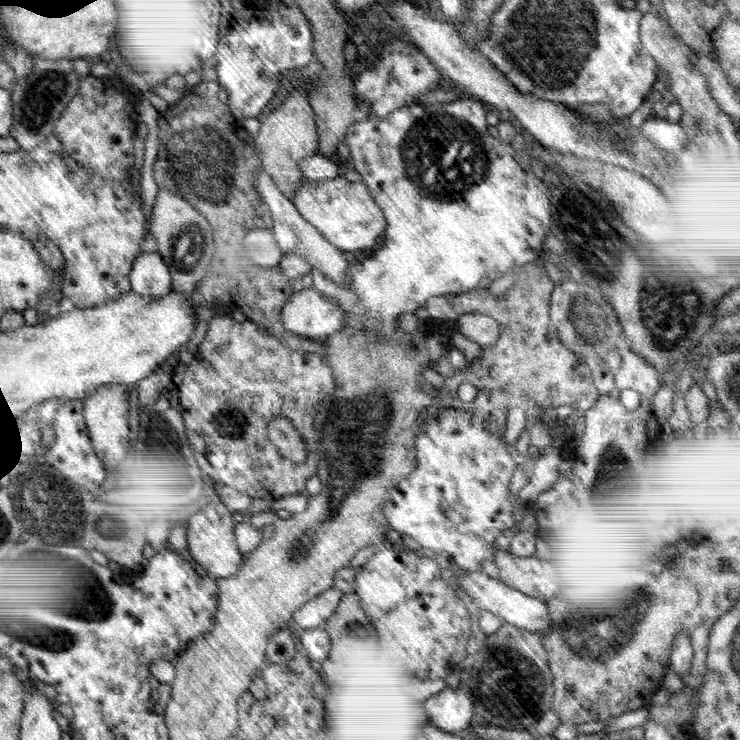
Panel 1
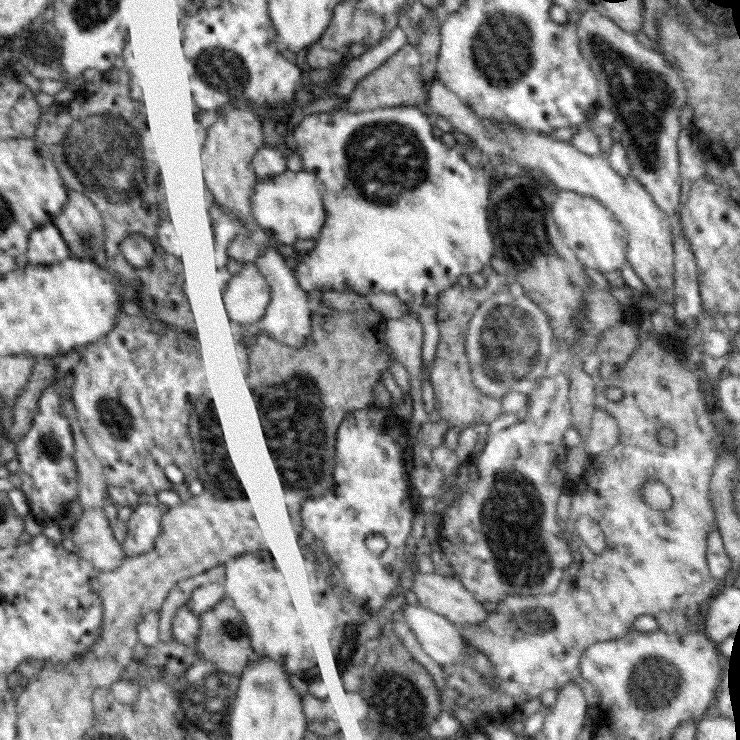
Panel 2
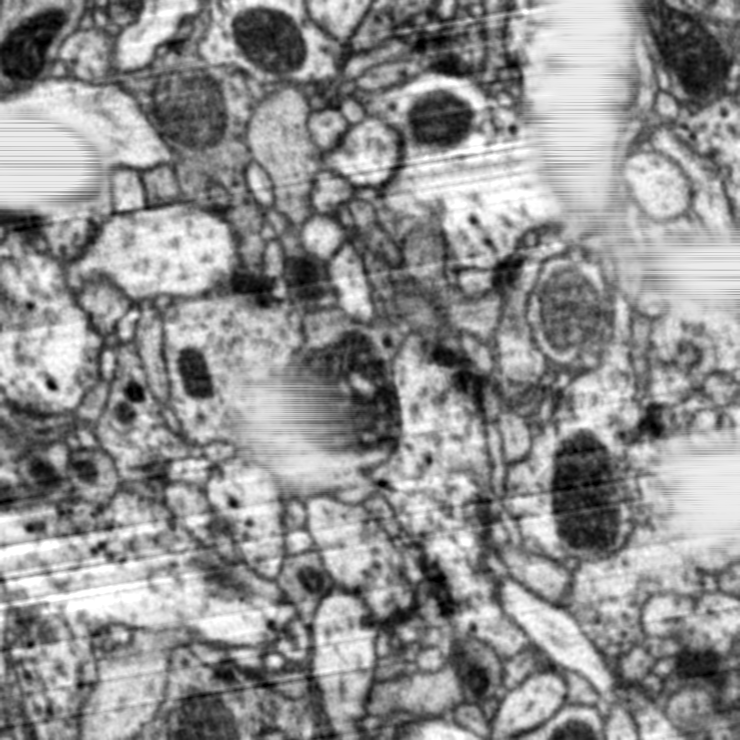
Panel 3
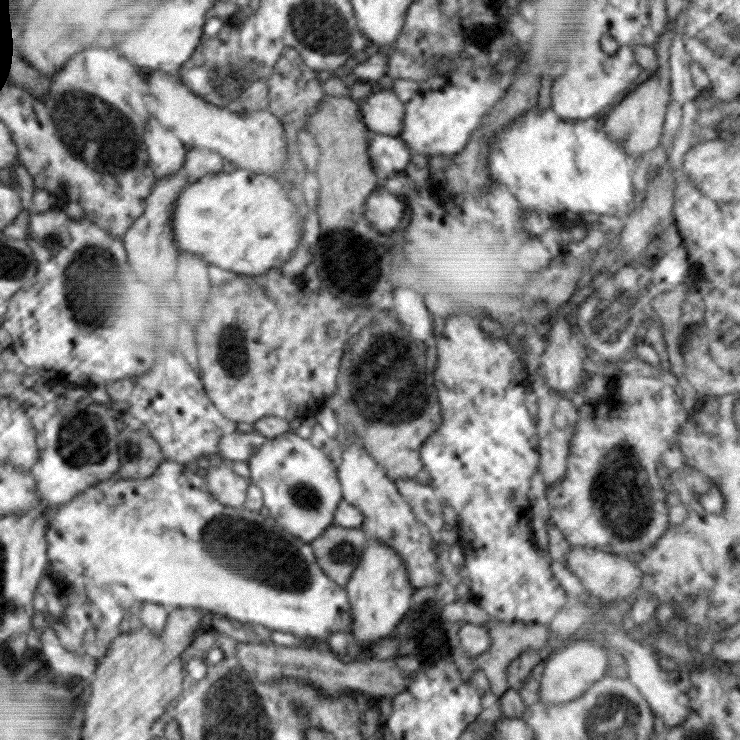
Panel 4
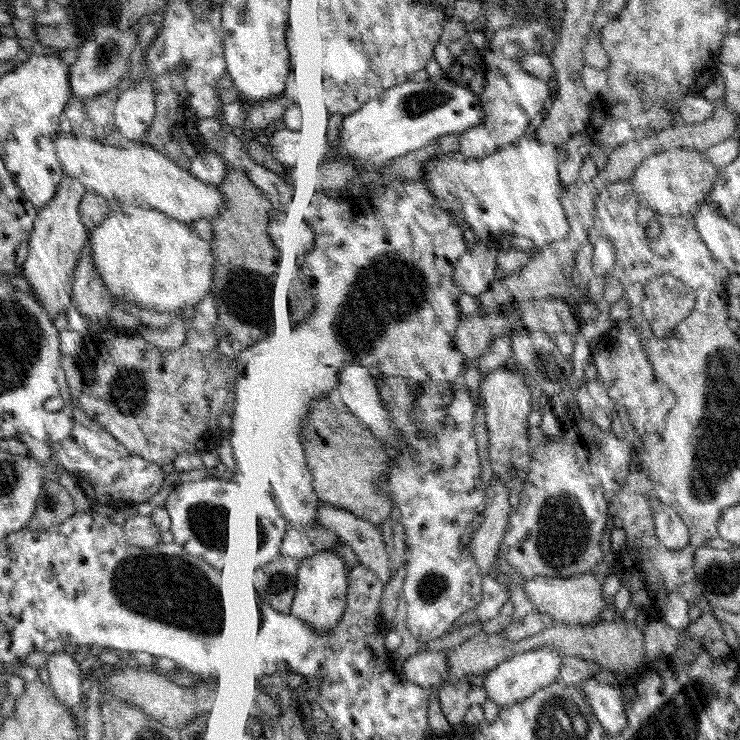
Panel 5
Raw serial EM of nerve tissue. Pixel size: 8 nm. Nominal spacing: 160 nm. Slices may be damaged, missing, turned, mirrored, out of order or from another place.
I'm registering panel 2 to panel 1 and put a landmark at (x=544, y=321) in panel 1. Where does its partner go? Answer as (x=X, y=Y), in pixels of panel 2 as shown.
(x=464, y=332)

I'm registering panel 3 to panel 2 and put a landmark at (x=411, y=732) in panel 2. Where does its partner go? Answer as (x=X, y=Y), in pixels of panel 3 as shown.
(x=473, y=687)

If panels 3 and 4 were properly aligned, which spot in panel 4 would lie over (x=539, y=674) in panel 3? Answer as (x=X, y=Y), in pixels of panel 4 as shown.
(x=569, y=657)

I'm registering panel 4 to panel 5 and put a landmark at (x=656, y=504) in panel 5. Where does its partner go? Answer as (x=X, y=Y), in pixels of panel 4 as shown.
(x=721, y=491)

